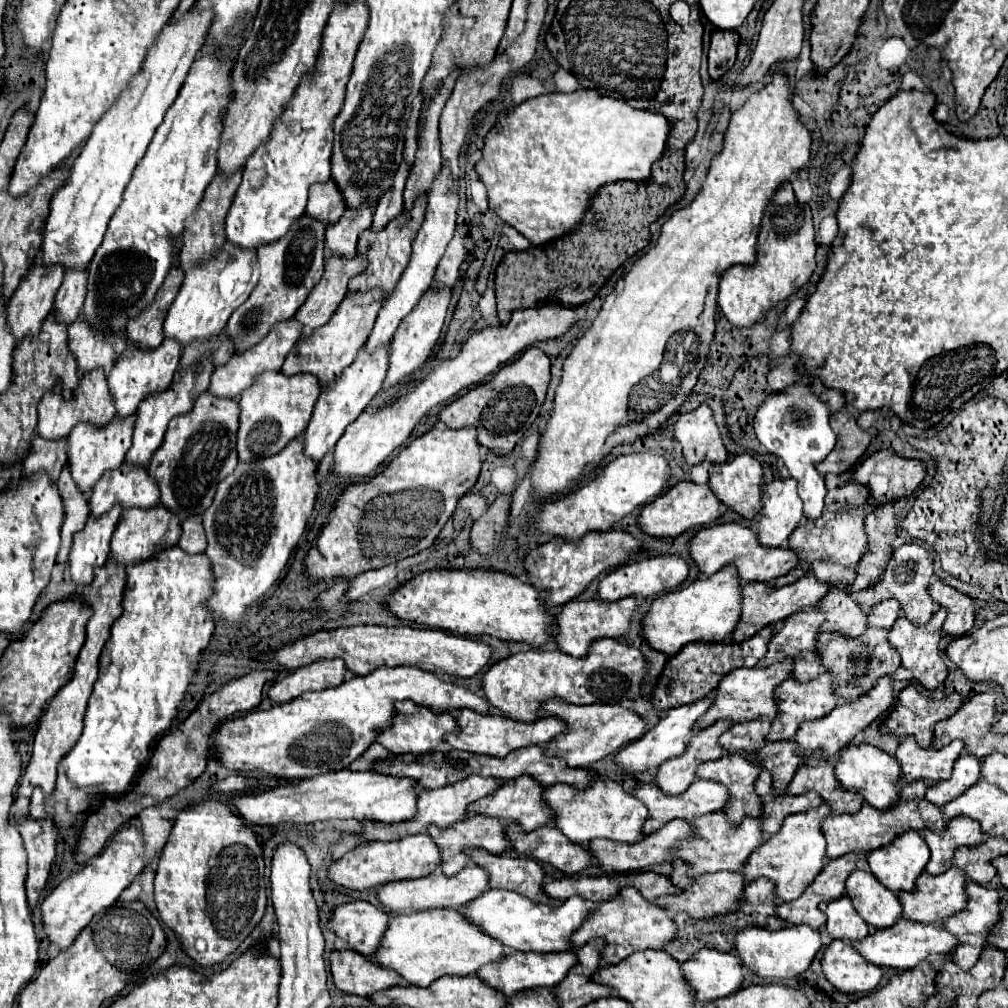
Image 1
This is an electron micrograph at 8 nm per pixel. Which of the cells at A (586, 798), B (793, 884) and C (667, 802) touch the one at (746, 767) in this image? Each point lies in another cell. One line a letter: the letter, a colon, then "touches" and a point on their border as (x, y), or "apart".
A: apart
B: apart
C: touches (722, 784)

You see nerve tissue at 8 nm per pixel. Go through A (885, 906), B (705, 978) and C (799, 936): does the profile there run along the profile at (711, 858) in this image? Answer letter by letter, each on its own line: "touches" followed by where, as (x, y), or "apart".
A: apart
B: apart
C: apart

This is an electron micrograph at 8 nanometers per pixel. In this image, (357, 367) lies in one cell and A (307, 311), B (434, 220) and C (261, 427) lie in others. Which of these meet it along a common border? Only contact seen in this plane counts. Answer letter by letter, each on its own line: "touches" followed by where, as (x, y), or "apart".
A: apart
B: touches (375, 348)
C: touches (312, 412)

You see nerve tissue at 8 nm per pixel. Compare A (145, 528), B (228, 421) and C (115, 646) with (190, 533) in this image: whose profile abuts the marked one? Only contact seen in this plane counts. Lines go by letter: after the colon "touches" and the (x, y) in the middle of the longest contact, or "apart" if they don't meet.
A: touches (180, 533)
B: touches (191, 516)
C: touches (188, 553)

